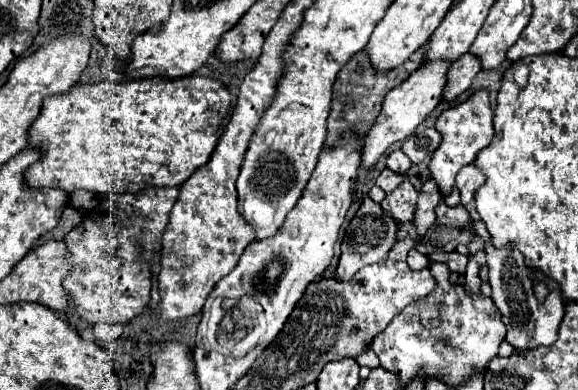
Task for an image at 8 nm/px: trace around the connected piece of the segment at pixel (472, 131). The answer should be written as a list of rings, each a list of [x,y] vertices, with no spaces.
[[[477,90],[459,106],[443,110],[435,122],[435,130],[441,134],[443,140],[441,140],[441,146],[431,156],[429,170],[431,170],[431,176],[437,182],[439,190],[443,192],[443,196],[447,196],[447,190],[451,190],[455,186],[457,172],[463,166],[471,164],[477,158],[477,154],[485,146],[489,146],[489,142],[493,138],[493,110],[489,104],[489,92]]]

